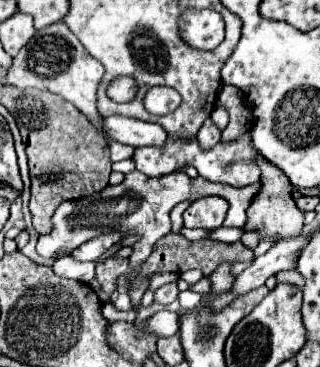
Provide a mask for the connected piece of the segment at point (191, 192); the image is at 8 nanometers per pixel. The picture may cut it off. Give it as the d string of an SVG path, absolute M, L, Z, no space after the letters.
M133 170L125 176L125 180L117 186L105 186L101 192L89 194L89 196L81 196L77 200L65 200L63 204L57 206L53 218L51 218L51 232L41 234L37 240L37 252L43 258L51 258L55 260L59 254L71 254L77 246L85 244L87 240L107 234L107 232L119 232L121 240L129 238L129 236L139 236L139 240L131 246L133 252L129 256L129 266L135 270L139 268L149 254L153 252L155 242L171 232L171 220L169 220L169 212L173 210L173 206L177 206L179 202L193 202L207 194L219 194L223 198L229 200L229 216L223 222L225 228L237 226L243 228L247 222L247 208L253 200L253 196L259 190L259 182L251 184L251 186L243 186L243 188L233 188L227 184L215 184L209 182L201 176L197 178L189 178L185 172L171 172L167 176L159 176L159 178L149 178L143 176L141 172Z

